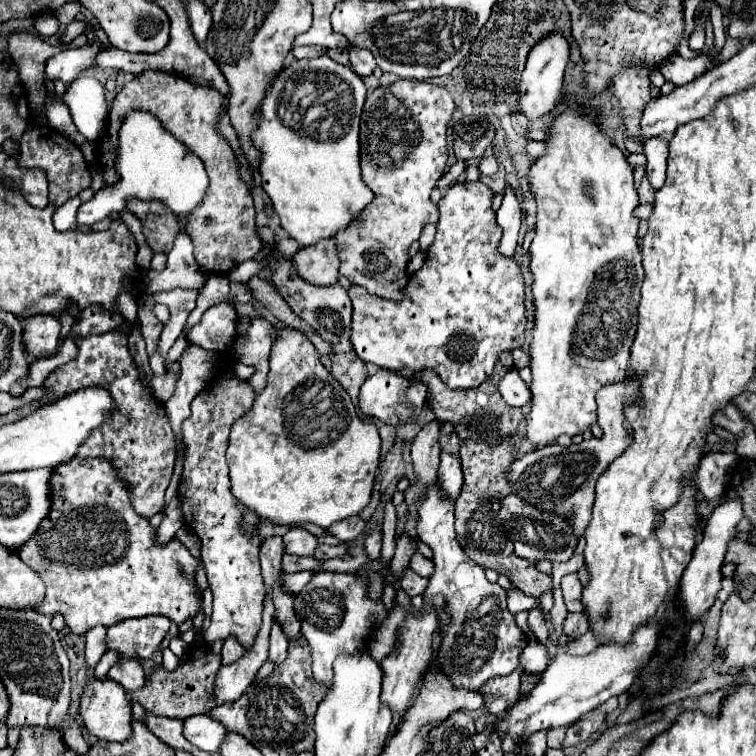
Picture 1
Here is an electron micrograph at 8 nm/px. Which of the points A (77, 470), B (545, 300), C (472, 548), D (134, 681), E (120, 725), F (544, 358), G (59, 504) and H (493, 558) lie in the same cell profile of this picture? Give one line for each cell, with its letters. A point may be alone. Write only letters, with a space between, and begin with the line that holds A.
A G
B F
C H
D
E

